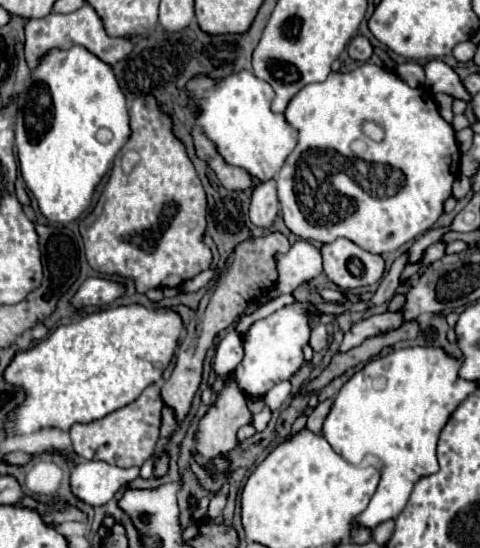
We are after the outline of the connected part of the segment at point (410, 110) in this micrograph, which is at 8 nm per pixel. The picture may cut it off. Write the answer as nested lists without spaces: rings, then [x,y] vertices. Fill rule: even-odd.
[[[363,64],[353,72],[331,72],[325,82],[303,86],[291,98],[285,118],[299,132],[295,150],[287,156],[277,174],[281,214],[293,234],[305,240],[319,240],[321,244],[333,242],[341,236],[353,240],[367,252],[385,254],[427,232],[443,214],[443,202],[451,196],[453,180],[459,174],[461,152],[455,142],[455,130],[441,118],[429,88],[411,88],[395,72],[375,64]],[[363,120],[381,124],[385,138],[381,142],[365,142],[367,150],[361,152],[363,164],[359,186],[349,174],[353,172],[351,164],[355,160],[351,144],[363,140]]]

